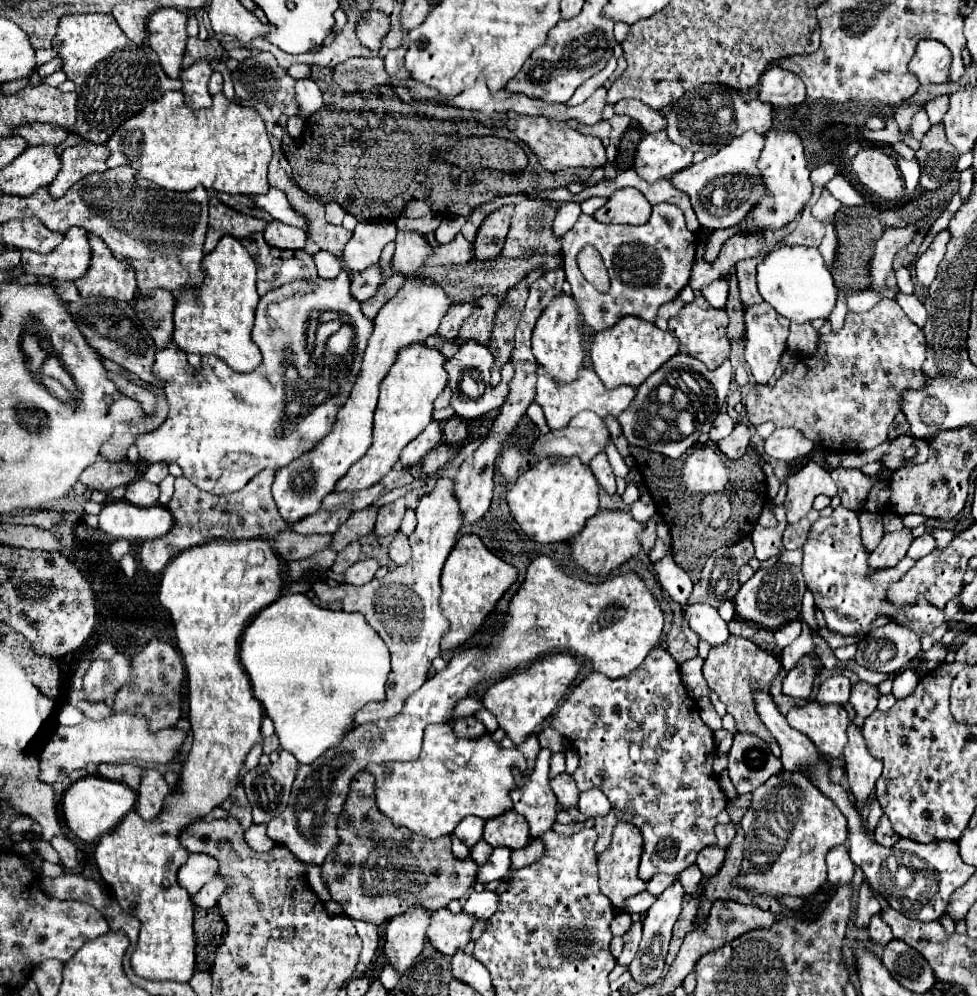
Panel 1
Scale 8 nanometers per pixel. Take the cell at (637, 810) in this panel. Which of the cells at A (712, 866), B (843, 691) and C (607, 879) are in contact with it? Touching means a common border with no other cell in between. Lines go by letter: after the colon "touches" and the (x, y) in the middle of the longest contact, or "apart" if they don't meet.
A: touches (703, 849)
B: apart
C: touches (642, 846)

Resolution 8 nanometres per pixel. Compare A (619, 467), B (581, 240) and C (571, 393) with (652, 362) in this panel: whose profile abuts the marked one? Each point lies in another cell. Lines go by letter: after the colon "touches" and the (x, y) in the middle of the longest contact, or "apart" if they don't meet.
A: apart
B: touches (623, 317)
C: touches (603, 383)

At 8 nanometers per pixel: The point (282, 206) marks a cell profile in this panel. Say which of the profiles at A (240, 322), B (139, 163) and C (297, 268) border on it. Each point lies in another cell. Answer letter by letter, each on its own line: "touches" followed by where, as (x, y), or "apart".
A: apart
B: touches (261, 193)
C: apart

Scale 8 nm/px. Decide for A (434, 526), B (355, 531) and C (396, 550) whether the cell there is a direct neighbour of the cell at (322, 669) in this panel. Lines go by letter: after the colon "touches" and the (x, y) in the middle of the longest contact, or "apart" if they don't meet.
A: touches (390, 659)
B: apart
C: apart

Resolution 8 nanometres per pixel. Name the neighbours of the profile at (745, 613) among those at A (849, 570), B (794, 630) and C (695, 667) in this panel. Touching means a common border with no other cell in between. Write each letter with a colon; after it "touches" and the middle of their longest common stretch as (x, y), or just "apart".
A: touches (803, 578)
B: touches (785, 623)
C: apart

